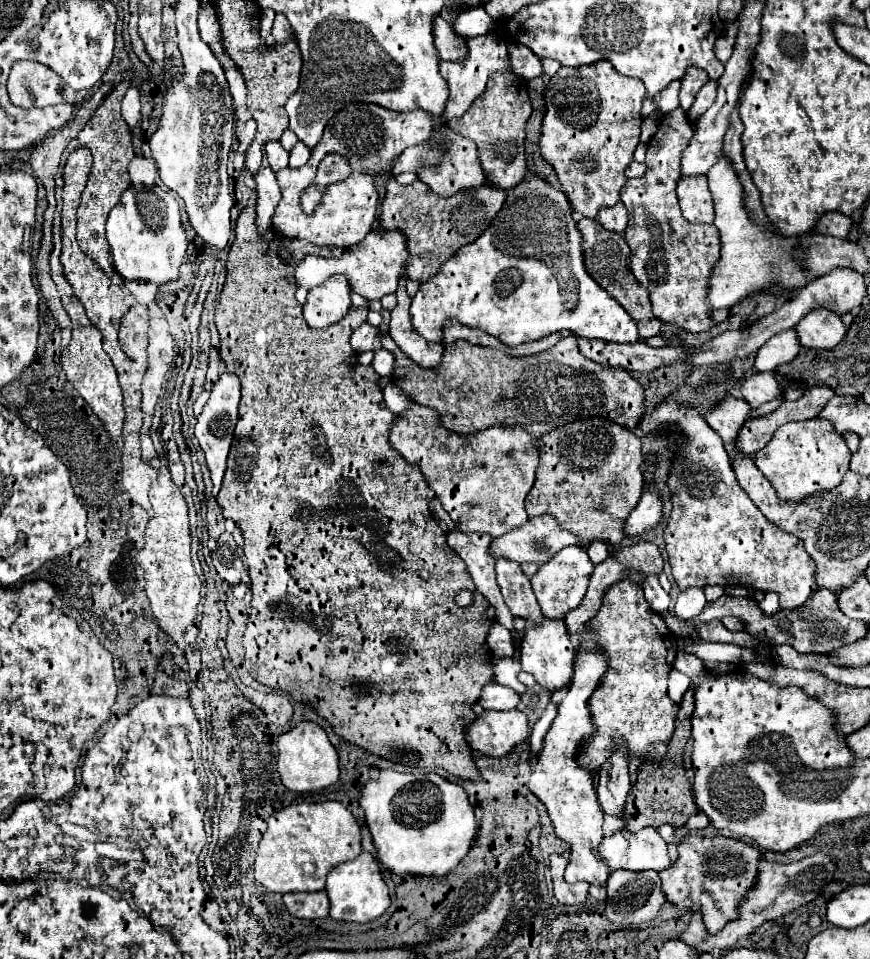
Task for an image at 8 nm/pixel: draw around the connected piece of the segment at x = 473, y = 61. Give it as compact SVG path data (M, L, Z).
M485 33L485 35L473 37L467 41L467 47L469 47L469 55L462 62L441 61L440 63L440 73L449 86L449 101L447 101L447 109L443 113L445 119L461 117L471 107L473 99L485 91L487 79L493 73L511 71L511 59L507 53L507 43L503 39L499 39L497 35Z

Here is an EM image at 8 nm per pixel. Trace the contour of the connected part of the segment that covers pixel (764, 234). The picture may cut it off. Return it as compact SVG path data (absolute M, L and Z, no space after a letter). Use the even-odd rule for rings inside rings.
M725 157L719 159L707 173L709 191L715 205L713 225L719 229L721 237L721 259L709 279L709 301L713 309L733 307L751 293L761 291L763 287L781 285L783 293L789 295L795 289L807 285L807 273L803 267L793 263L793 251L799 245L797 239L783 239L777 233L769 233L765 227L753 223L743 209L743 189L737 181L737 175L727 163Z

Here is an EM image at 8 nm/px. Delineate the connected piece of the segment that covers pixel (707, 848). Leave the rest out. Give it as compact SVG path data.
M687 837L679 843L679 859L671 867L659 871L667 899L679 909L699 907L705 927L715 933L737 917L737 903L753 887L761 851L731 837Z

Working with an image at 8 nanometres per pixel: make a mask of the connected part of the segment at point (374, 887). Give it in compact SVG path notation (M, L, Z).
M361 851L361 855L353 861L341 863L327 875L327 895L331 901L331 917L339 921L357 921L367 923L383 915L389 907L389 891L381 877L379 863L373 859L371 853Z

